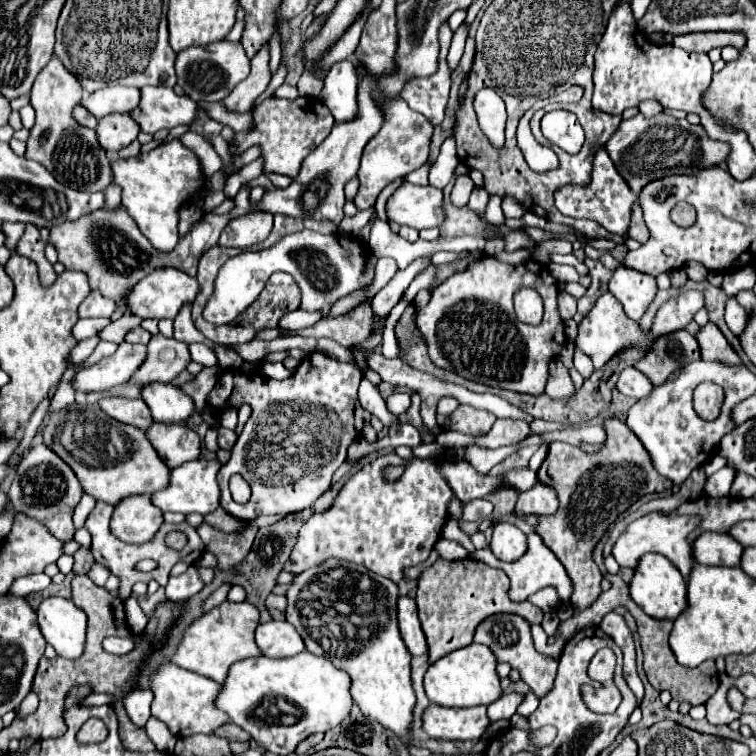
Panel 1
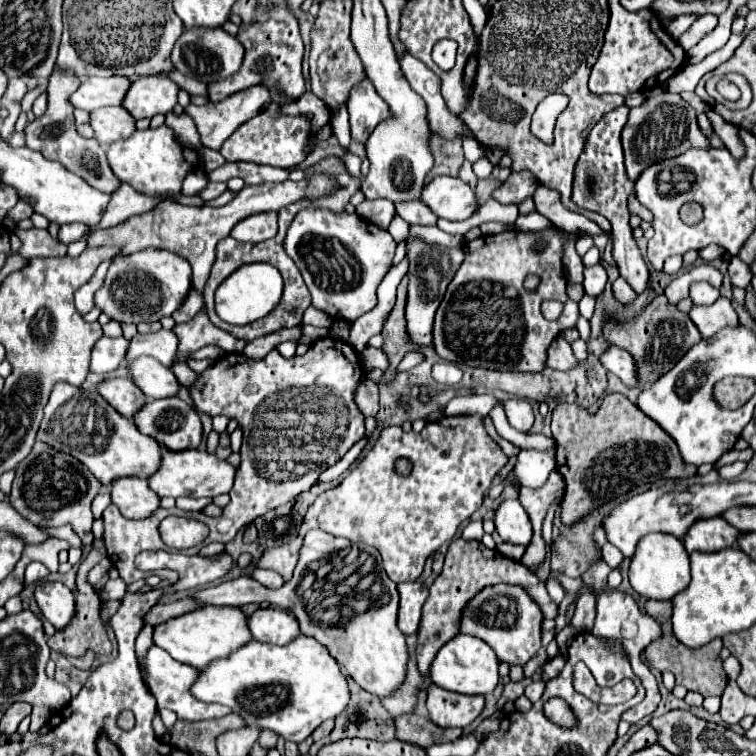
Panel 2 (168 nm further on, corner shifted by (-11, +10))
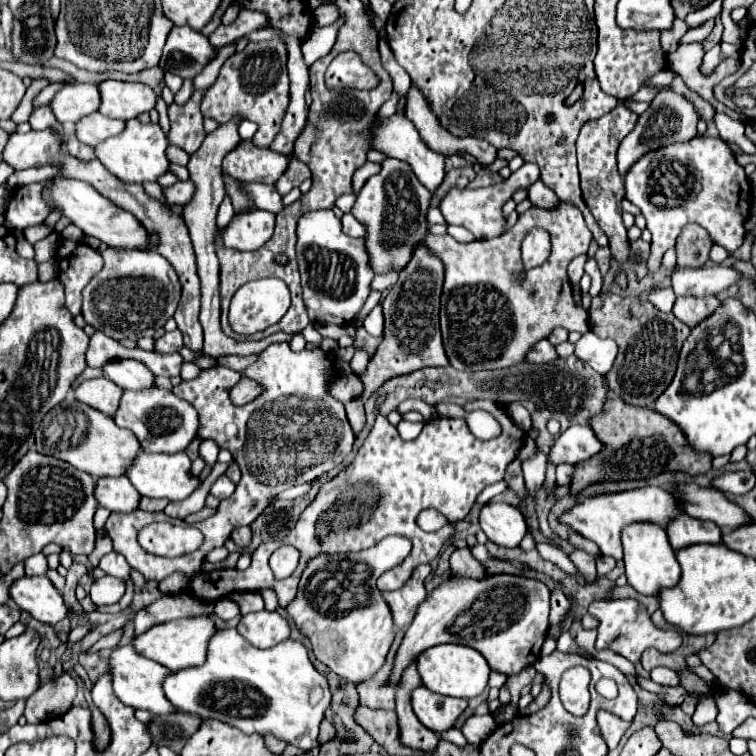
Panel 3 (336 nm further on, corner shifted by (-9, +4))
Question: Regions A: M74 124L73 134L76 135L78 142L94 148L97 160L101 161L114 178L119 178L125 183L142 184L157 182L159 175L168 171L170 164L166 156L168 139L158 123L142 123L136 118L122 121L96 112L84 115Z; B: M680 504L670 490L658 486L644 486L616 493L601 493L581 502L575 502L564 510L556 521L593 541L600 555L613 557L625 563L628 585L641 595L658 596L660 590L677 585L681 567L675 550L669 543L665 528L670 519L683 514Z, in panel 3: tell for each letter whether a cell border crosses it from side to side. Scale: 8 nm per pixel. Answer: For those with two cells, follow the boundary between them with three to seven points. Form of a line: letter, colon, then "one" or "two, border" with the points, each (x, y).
A: two, border (126, 121), (124, 128), (118, 134), (101, 140), (94, 148)
B: two, border (664, 528), (655, 522), (649, 521), (636, 521), (627, 525), (620, 532), (622, 559)

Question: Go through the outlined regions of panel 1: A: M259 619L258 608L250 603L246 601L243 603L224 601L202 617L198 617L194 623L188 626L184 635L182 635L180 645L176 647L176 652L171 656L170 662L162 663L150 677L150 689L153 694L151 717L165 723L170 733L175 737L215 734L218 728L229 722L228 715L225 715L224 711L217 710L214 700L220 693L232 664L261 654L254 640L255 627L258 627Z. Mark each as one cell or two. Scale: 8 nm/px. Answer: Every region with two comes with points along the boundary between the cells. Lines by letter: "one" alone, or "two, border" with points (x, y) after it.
A: two, border (170, 662), (202, 674), (221, 684)

